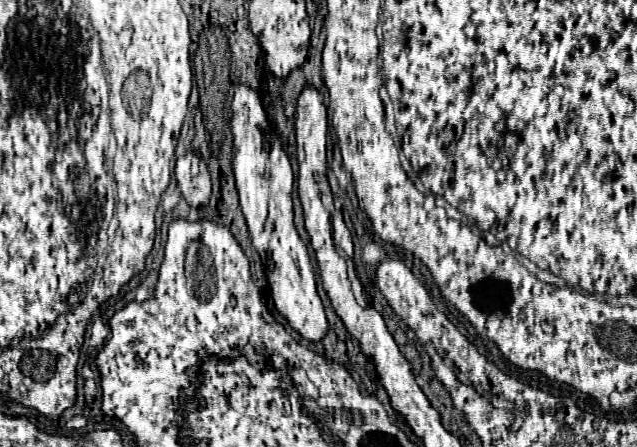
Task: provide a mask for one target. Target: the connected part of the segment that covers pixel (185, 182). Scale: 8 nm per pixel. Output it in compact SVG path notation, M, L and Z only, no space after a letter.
M187 153L185 157L177 159L177 167L175 167L175 177L181 189L181 195L185 197L185 201L191 207L201 207L209 203L209 195L211 195L211 177L207 167L203 167L205 173L193 175L191 173L191 161L193 161L193 153Z

